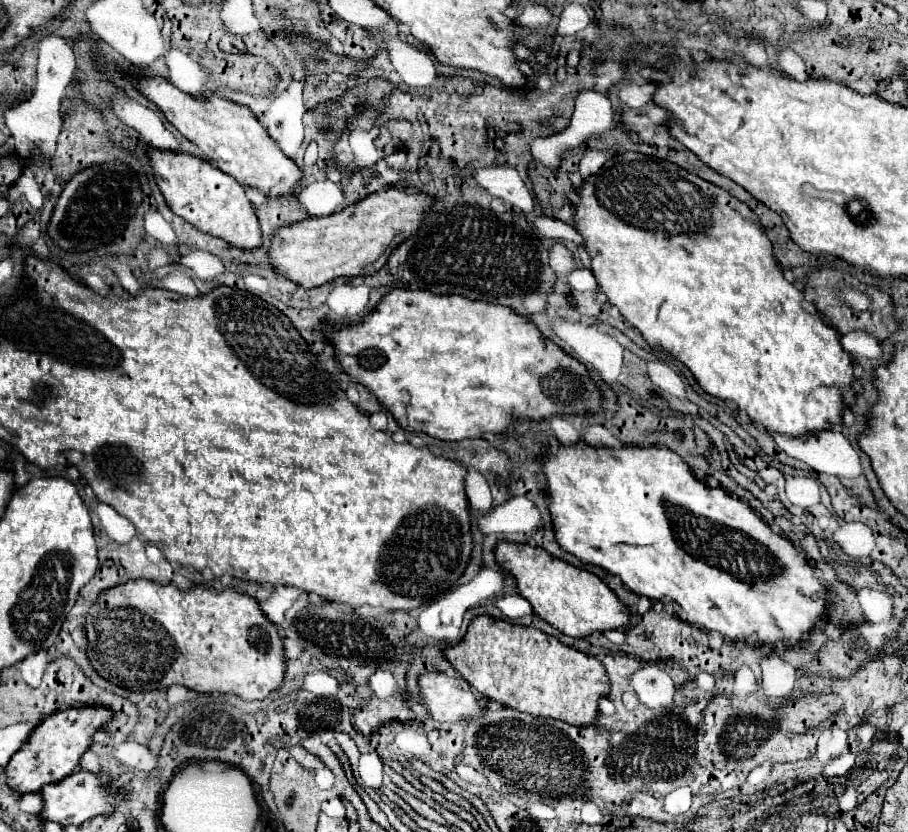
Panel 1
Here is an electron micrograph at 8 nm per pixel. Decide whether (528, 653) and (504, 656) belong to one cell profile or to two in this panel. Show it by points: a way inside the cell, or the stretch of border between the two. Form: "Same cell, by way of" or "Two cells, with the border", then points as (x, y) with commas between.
Same cell, by way of (514, 659)

